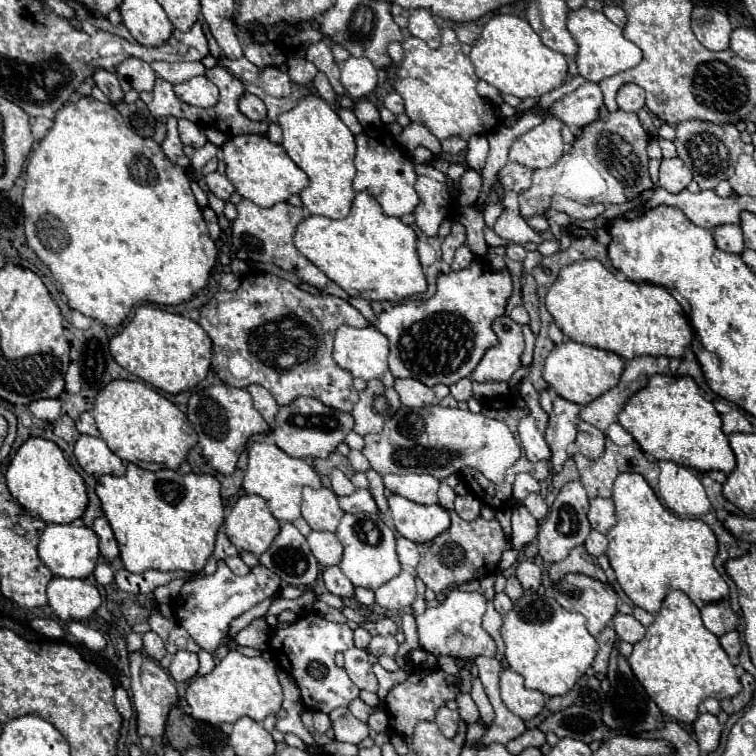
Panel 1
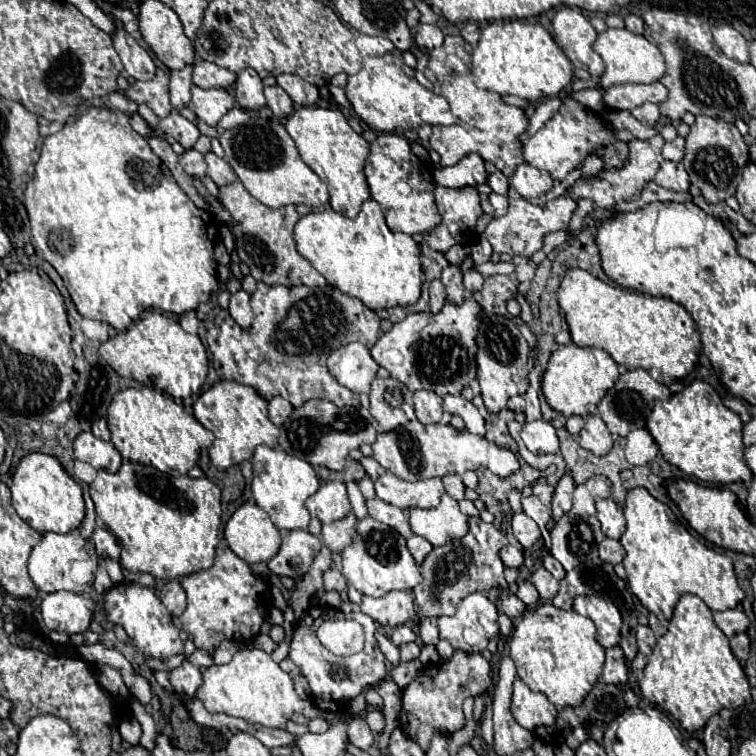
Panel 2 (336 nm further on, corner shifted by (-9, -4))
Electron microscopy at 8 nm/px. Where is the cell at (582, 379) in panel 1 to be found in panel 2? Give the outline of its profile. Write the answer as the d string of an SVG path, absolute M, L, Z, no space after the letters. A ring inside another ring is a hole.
M569 343L569 345L559 345L557 351L553 351L543 375L541 389L547 403L565 417L587 415L603 399L603 395L615 385L617 379L619 379L619 367L609 353L601 349L579 347L575 343Z

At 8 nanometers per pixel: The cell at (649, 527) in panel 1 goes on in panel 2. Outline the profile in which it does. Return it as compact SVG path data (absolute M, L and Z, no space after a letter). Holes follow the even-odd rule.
M635 487L627 493L623 511L627 529L619 541L625 549L623 567L627 571L627 583L643 607L655 613L661 621L671 619L675 603L685 593L703 599L711 611L733 609L743 601L745 593L737 585L733 561L695 539L679 523L669 505L655 499L645 487Z

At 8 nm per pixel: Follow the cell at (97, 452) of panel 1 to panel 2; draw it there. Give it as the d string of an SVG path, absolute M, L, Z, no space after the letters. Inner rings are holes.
M81 433L73 441L75 459L89 463L95 469L105 469L117 473L121 467L121 455L113 447L113 443L97 439L93 433Z

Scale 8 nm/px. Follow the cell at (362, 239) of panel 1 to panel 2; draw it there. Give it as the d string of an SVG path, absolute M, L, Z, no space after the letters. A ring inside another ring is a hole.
M367 199L355 219L343 217L333 209L309 213L295 225L297 251L343 293L357 297L369 309L391 309L395 305L415 305L421 297L421 249L411 235L393 233L377 201Z

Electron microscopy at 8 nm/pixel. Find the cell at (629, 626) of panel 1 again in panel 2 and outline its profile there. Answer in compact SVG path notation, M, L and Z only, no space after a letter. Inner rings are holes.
M643 625L637 627L637 645L643 655L647 655L647 657L651 655L651 649L655 647L655 635L649 627L643 627Z

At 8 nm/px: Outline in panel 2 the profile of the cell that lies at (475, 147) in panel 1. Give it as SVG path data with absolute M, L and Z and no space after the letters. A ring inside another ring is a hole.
M469 153L457 165L437 169L433 177L435 177L435 183L439 183L443 187L453 187L453 189L461 189L467 185L475 187L475 185L481 185L487 181L485 161L477 153Z

